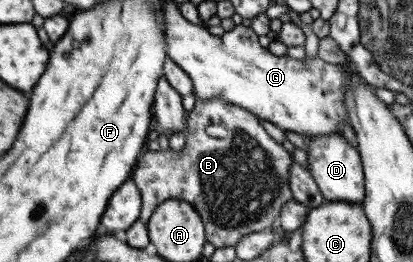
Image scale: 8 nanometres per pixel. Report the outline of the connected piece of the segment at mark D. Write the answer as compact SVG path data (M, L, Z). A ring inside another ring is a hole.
M338 133L309 138L305 141L307 170L325 201L361 204L364 196L363 171L357 148L350 146Z

